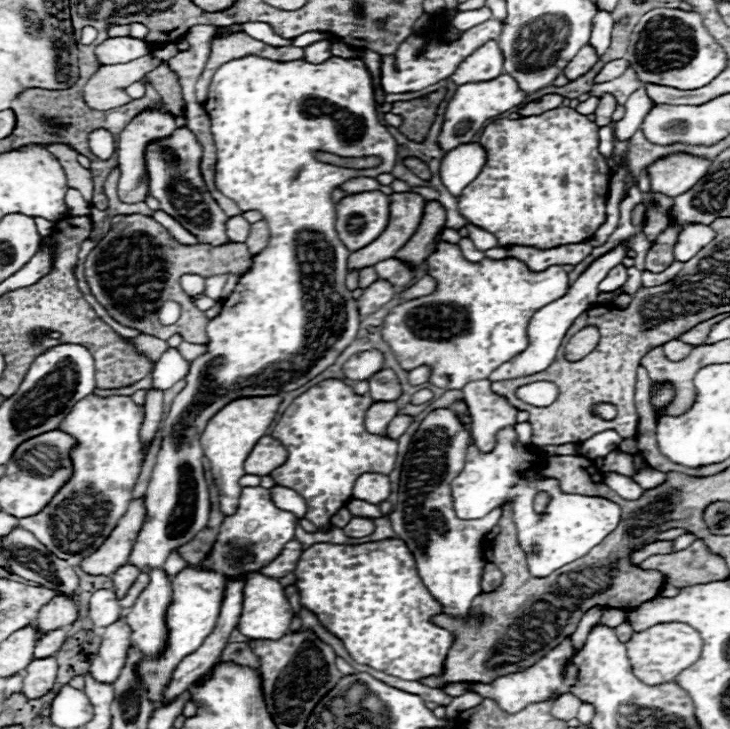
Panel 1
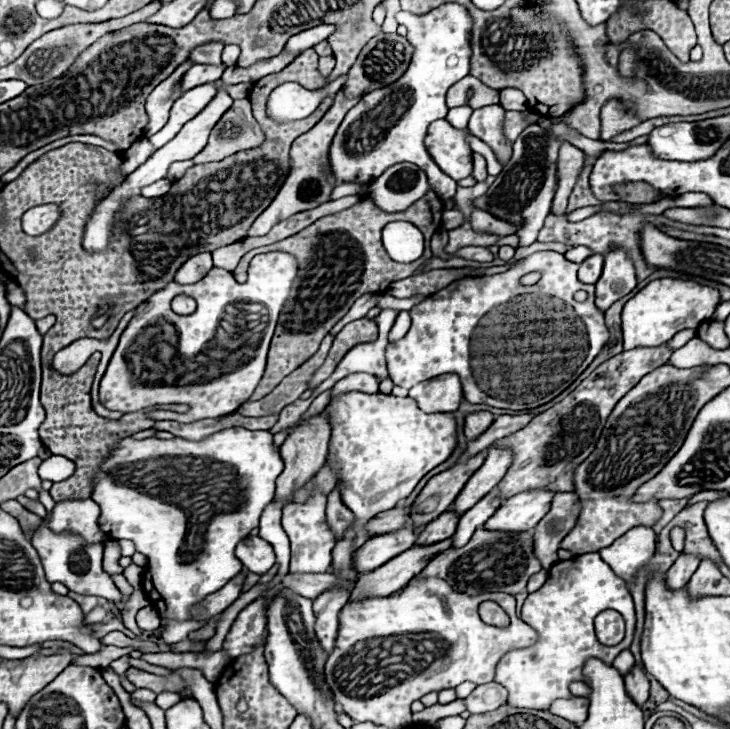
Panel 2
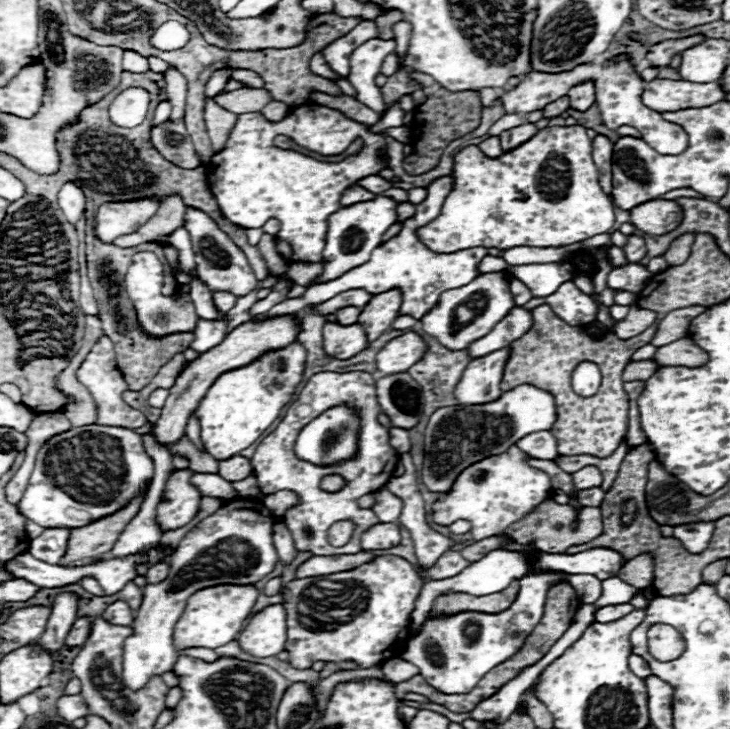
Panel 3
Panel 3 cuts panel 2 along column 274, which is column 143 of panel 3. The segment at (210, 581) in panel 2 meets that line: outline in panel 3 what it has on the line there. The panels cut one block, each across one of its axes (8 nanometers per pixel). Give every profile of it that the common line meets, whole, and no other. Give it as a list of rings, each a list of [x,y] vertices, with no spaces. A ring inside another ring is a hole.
[[[88,424],[52,436],[36,456],[30,484],[18,502],[18,512],[44,526],[86,526],[102,516],[124,508],[154,474],[140,434],[118,428]]]

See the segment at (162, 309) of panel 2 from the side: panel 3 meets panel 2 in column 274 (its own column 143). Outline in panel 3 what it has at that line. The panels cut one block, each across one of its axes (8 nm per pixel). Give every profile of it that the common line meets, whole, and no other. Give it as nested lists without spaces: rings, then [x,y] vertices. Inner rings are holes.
[[[138,252],[132,258],[132,264],[126,274],[126,290],[130,300],[134,302],[134,308],[138,312],[138,320],[142,328],[154,336],[166,336],[172,332],[192,332],[196,326],[196,310],[190,300],[190,294],[184,290],[178,290],[174,296],[164,296],[162,290],[164,284],[164,266],[156,258],[154,252]]]

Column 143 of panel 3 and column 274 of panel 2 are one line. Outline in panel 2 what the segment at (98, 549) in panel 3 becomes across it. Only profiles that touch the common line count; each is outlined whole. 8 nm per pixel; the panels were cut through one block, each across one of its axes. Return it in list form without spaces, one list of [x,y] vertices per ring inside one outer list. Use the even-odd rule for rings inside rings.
[[[322,414],[310,418],[308,422],[300,422],[298,426],[290,428],[288,438],[280,446],[280,454],[282,454],[282,460],[284,460],[286,468],[276,480],[276,496],[274,496],[276,502],[280,500],[282,504],[290,504],[292,502],[292,494],[296,490],[300,490],[306,482],[310,482],[318,474],[318,470],[326,462],[328,440],[330,440],[330,426],[326,424],[326,418]]]

